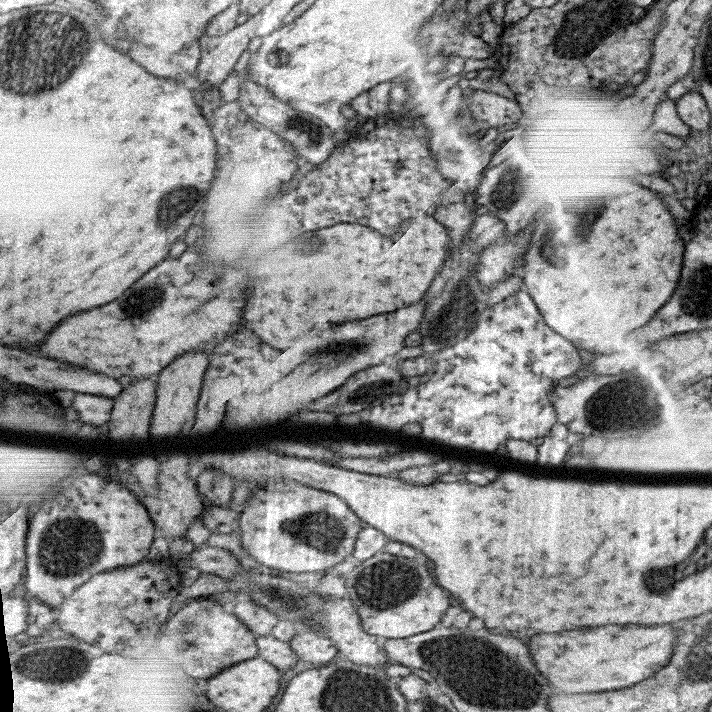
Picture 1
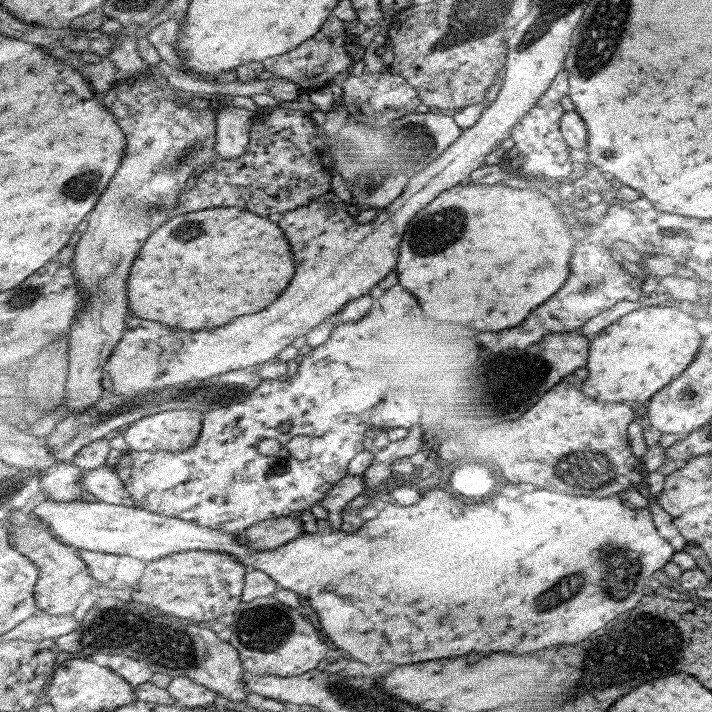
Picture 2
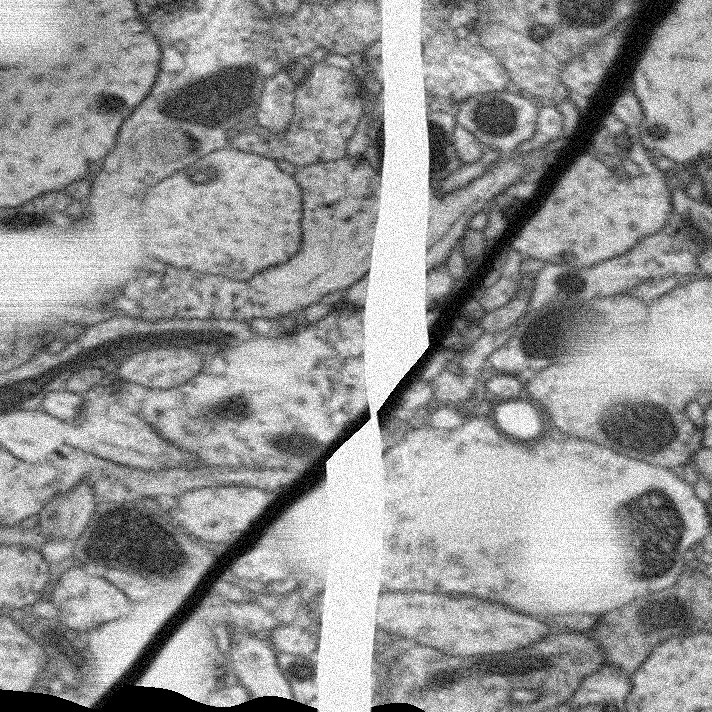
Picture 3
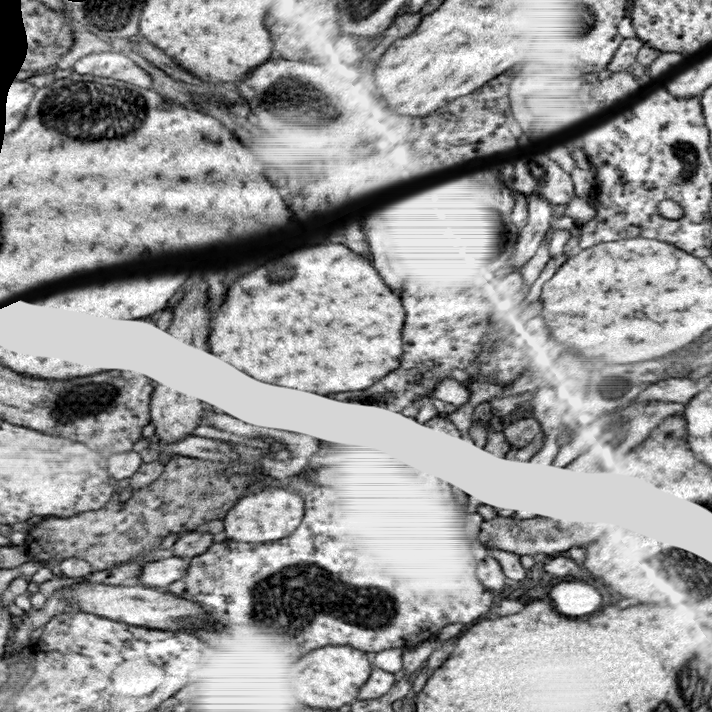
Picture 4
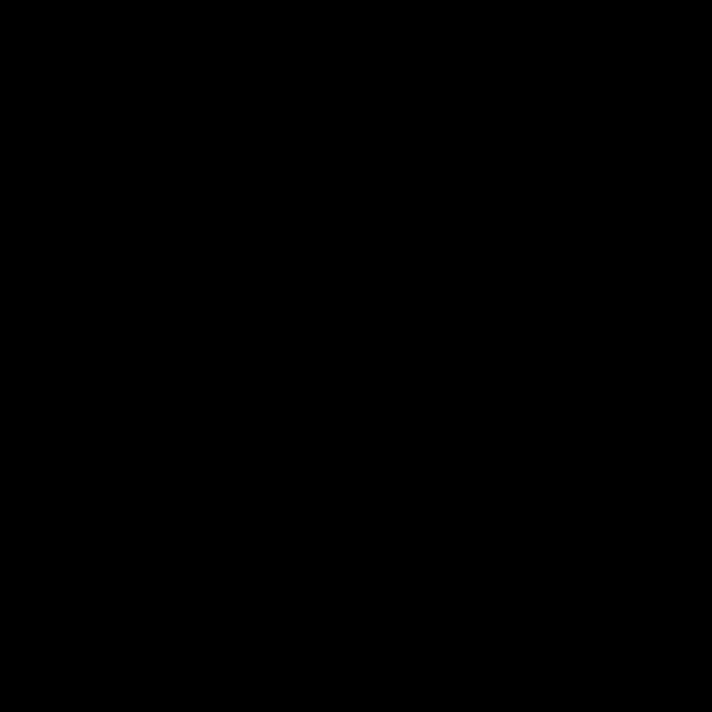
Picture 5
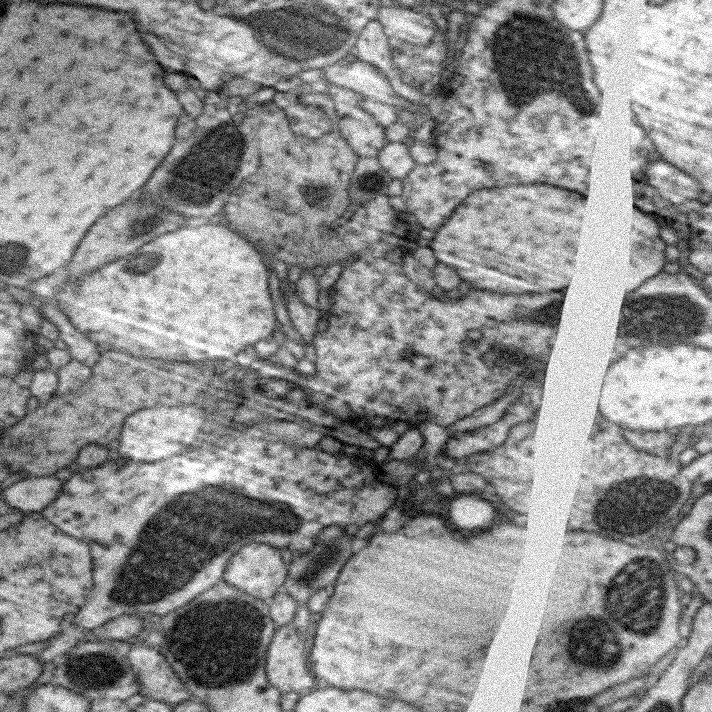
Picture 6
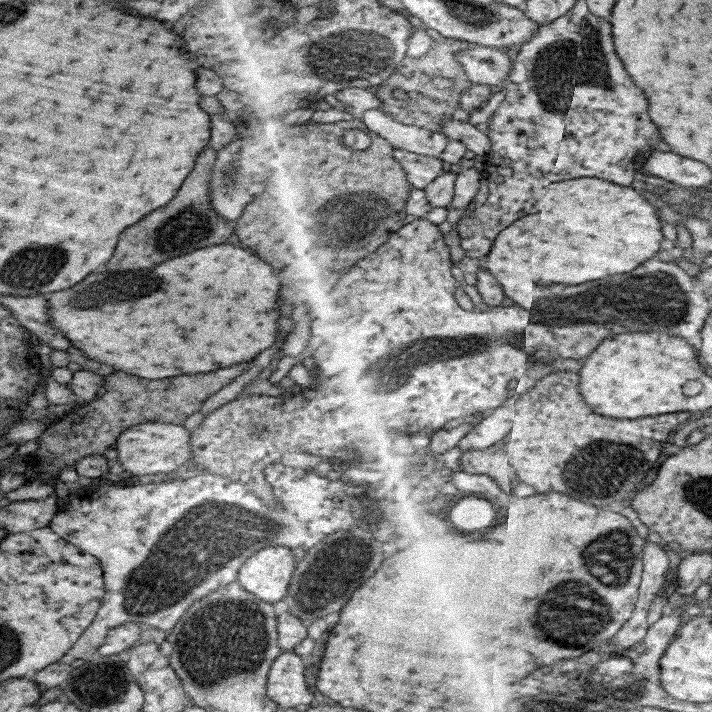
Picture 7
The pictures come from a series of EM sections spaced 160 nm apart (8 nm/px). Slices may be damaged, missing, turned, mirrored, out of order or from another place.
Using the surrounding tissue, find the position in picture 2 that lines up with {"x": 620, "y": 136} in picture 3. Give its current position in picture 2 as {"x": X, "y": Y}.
{"x": 576, "y": 168}

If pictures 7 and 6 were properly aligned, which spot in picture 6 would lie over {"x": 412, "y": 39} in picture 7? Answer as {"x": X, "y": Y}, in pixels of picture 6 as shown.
{"x": 363, "y": 14}

